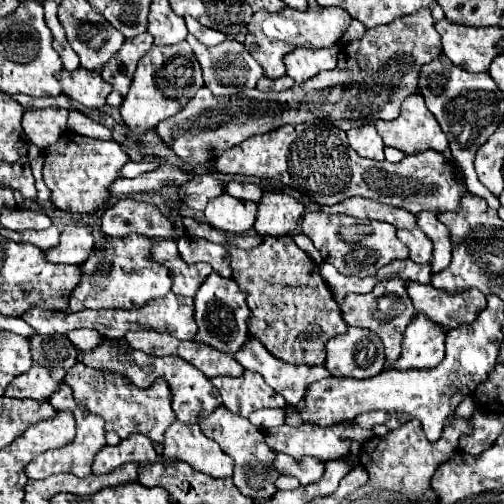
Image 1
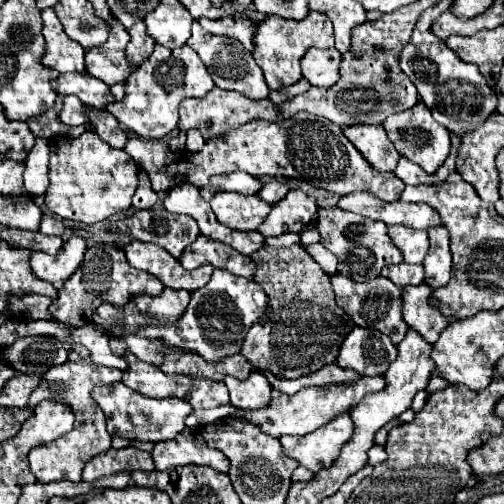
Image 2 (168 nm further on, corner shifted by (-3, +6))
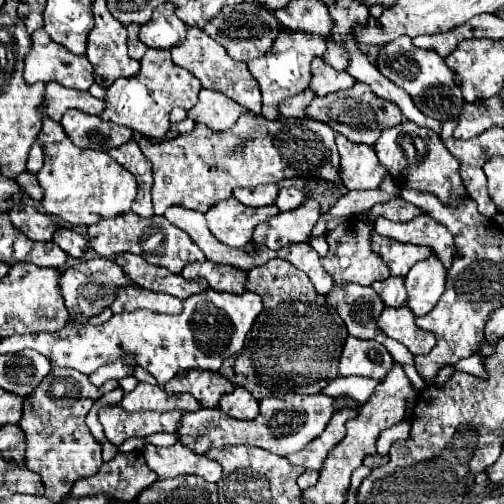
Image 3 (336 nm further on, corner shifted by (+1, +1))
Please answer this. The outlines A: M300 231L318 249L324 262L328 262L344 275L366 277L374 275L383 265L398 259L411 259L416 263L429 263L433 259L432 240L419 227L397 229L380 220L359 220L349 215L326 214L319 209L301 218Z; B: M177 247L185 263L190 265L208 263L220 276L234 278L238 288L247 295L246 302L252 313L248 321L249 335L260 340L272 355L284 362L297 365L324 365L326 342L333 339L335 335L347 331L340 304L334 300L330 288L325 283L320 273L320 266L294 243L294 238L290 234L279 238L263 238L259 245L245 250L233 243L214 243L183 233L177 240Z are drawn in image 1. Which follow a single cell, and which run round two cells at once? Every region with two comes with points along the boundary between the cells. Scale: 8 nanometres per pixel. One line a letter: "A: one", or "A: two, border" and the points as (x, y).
A: two, border (397, 229), (397, 238), (407, 247), (409, 257)
B: two, border (223, 244), (222, 246), (230, 259), (233, 277)

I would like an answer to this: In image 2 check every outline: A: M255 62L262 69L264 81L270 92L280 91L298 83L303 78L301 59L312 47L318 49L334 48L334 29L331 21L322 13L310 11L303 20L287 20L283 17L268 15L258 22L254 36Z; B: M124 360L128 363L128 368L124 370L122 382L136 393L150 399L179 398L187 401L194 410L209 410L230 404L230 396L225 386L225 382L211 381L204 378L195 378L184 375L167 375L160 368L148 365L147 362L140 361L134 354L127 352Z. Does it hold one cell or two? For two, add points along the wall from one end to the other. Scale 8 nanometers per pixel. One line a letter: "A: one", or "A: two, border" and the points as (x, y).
A: one
B: one

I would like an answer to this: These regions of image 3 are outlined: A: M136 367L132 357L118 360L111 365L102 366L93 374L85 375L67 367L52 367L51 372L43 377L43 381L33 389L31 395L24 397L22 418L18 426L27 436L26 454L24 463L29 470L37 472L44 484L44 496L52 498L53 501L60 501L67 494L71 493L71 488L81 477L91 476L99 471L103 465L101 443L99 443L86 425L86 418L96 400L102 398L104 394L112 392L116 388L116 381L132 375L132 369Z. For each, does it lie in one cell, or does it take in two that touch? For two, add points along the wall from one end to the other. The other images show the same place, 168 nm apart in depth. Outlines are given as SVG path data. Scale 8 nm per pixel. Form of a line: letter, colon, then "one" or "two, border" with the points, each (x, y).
A: two, border (89, 375), (89, 379), (96, 385), (106, 379), (112, 378), (115, 381)

